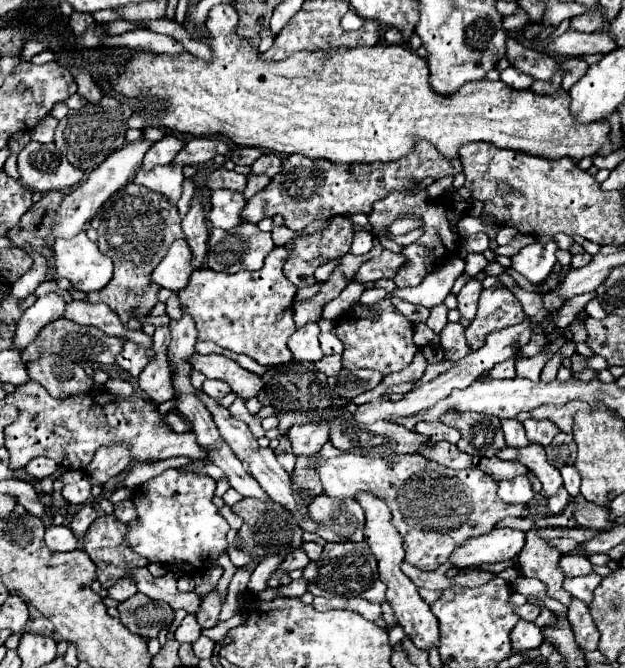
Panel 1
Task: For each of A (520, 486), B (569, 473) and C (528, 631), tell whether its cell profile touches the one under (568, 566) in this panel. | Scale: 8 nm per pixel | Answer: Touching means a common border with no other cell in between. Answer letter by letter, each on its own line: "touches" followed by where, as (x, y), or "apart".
A: apart
B: apart
C: apart

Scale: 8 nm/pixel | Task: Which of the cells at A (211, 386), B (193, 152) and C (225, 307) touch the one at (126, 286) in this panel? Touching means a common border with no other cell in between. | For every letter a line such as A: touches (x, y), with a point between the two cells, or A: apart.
A: apart
B: apart
C: apart

